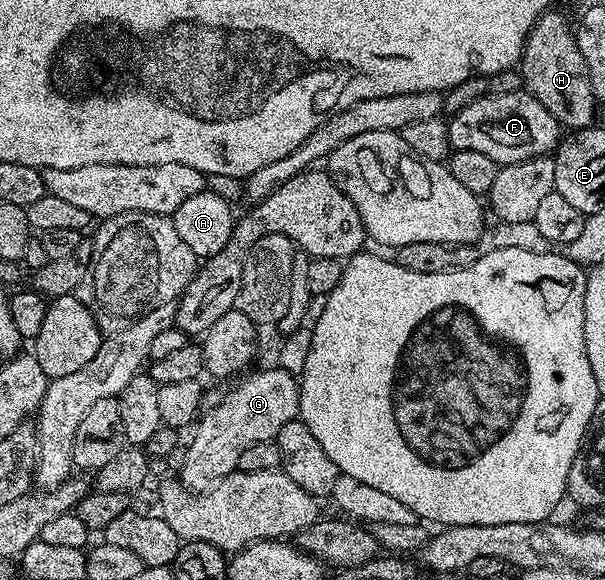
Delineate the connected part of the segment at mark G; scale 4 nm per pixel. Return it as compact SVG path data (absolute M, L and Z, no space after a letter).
M277 367L254 372L243 376L239 385L217 405L207 408L193 426L194 438L185 446L186 458L180 470L180 480L187 489L201 491L223 481L238 469L240 455L252 443L275 440L280 427L298 417L299 378Z

